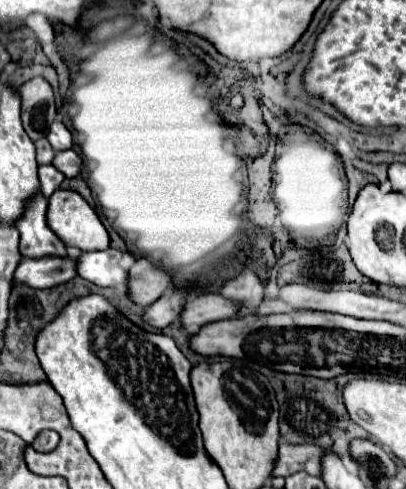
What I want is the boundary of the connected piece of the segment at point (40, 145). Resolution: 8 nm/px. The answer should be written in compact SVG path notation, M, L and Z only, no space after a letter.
M41 138L39 142L35 142L35 148L37 148L37 164L39 164L39 166L51 164L51 160L55 158L55 150L53 150L51 144L47 142L47 138Z

